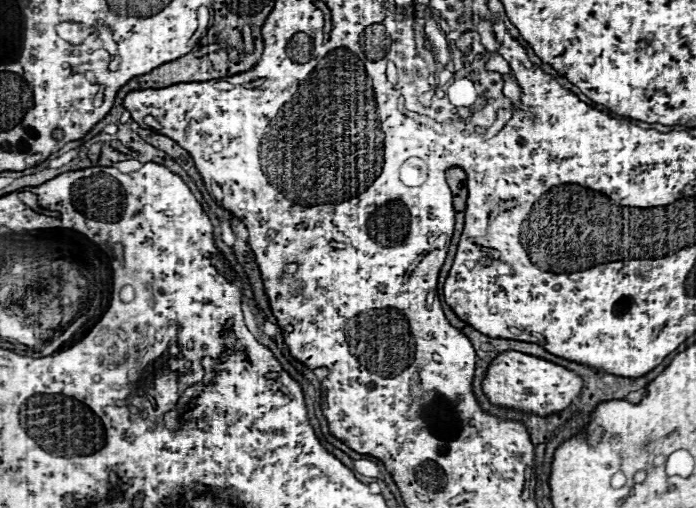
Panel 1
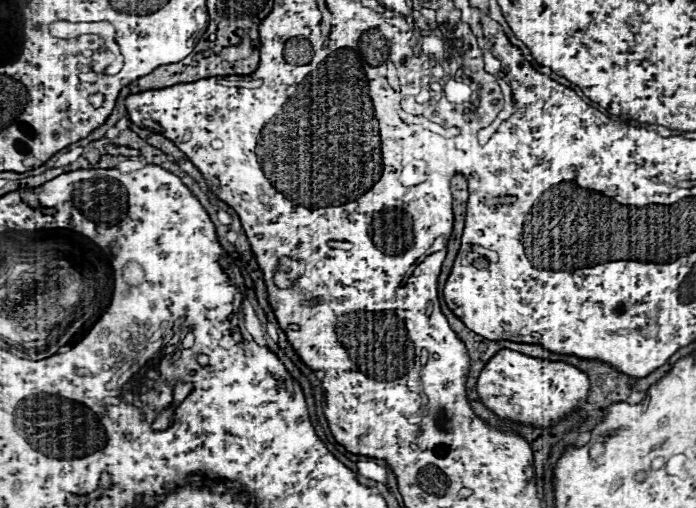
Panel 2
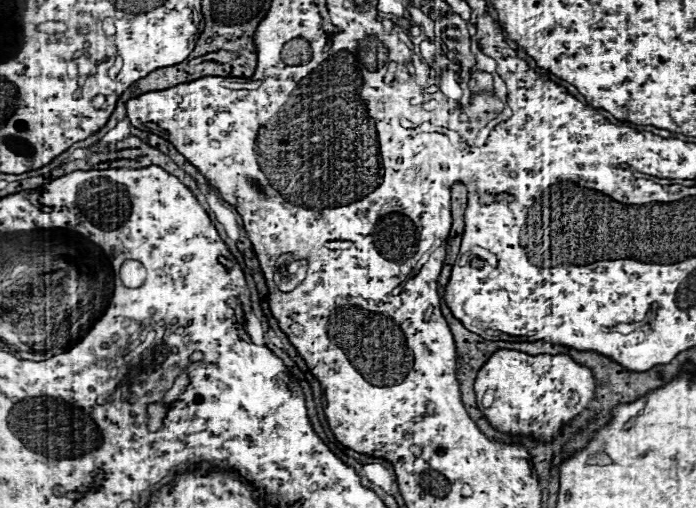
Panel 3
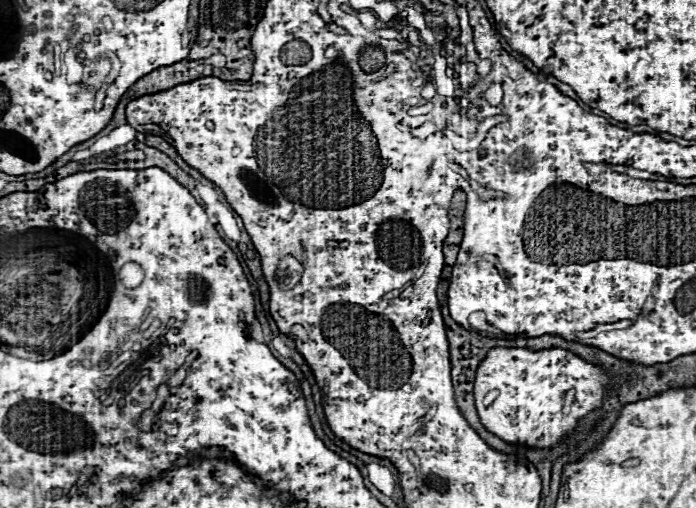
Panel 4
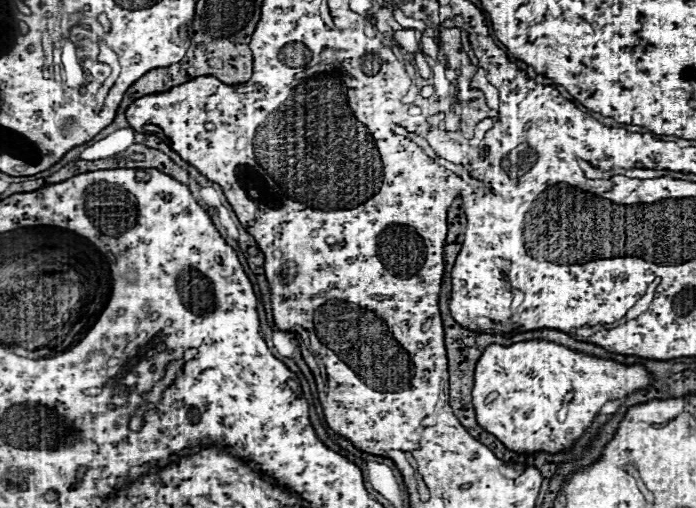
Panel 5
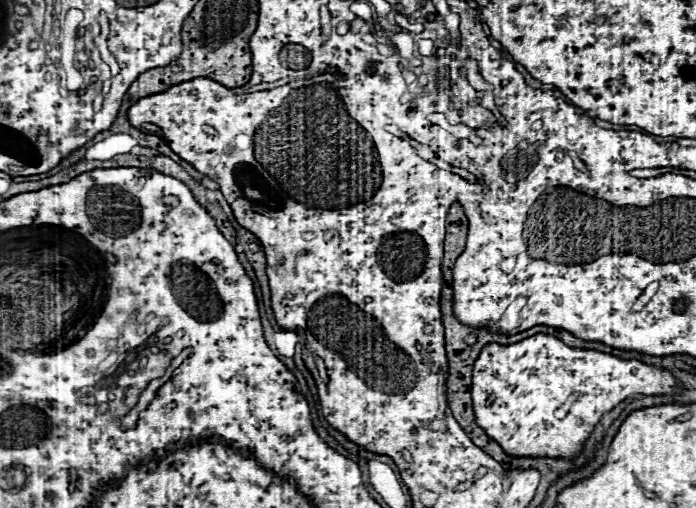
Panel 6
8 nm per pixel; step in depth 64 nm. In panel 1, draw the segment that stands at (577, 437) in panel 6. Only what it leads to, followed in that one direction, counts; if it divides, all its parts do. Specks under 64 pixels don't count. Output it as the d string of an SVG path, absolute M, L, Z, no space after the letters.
M508 350L508 352L502 352L490 364L486 378L482 382L482 390L490 398L492 404L506 406L506 408L518 408L518 410L532 412L538 416L548 416L572 404L572 400L582 390L582 378L574 374L572 370L566 370L564 366L558 366L544 358Z

